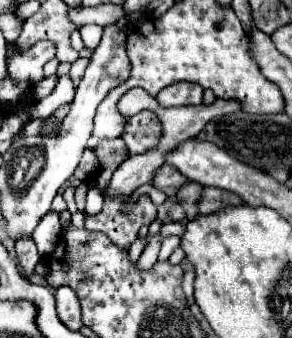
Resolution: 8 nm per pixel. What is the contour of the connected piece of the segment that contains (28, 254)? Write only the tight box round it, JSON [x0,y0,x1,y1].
[16,237,38,277]

